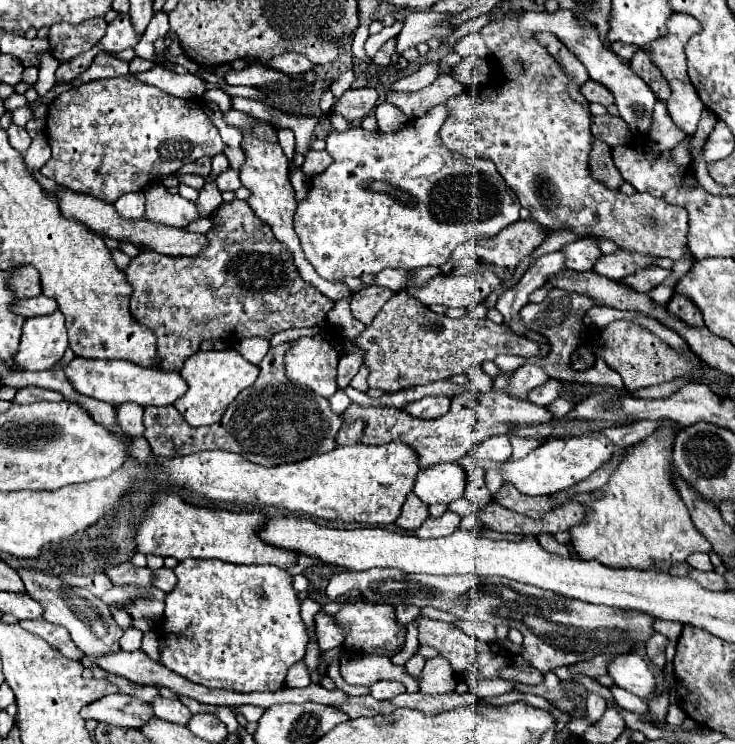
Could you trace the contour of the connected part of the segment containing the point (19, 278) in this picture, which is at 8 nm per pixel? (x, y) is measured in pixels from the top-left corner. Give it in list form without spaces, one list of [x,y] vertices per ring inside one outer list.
[[[20,265],[8,279],[8,289],[14,293],[14,297],[28,299],[40,295],[40,277],[38,271],[32,265]]]

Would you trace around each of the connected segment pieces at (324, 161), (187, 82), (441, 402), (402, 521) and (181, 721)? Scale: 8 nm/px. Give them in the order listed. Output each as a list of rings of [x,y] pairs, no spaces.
[[[308,151],[302,163],[302,171],[306,177],[316,177],[322,171],[326,171],[330,163],[332,163],[332,157],[328,155],[328,151]]]
[[[154,67],[150,71],[144,73],[136,73],[136,79],[140,79],[142,83],[154,85],[174,97],[184,97],[184,99],[202,99],[204,91],[206,91],[206,83],[196,77],[196,75],[176,75],[164,67]]]
[[[422,397],[418,401],[412,401],[404,407],[406,413],[410,413],[412,417],[420,417],[420,419],[436,419],[445,415],[451,405],[450,397]]]
[[[410,493],[402,505],[400,519],[396,519],[396,527],[404,531],[416,531],[428,517],[430,517],[428,505],[420,503],[420,499],[416,499],[416,495]]]
[[[162,695],[152,699],[152,707],[156,711],[156,717],[170,721],[170,723],[178,723],[178,725],[186,725],[190,719],[190,711],[186,705],[182,705],[178,699],[166,699]]]

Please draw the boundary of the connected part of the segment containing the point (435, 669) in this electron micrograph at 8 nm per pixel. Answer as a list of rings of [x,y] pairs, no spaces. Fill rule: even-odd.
[[[434,657],[428,659],[422,671],[420,691],[422,693],[450,693],[456,687],[456,677],[446,659]]]

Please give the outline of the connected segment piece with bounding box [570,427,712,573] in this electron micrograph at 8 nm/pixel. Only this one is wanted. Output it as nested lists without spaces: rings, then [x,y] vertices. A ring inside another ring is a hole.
[[[658,429],[654,435],[632,447],[604,485],[604,495],[588,503],[588,523],[570,529],[572,545],[582,561],[596,559],[616,569],[656,569],[668,573],[672,563],[684,563],[692,553],[710,553],[712,545],[696,531],[680,495],[668,479],[672,441],[676,431]]]

